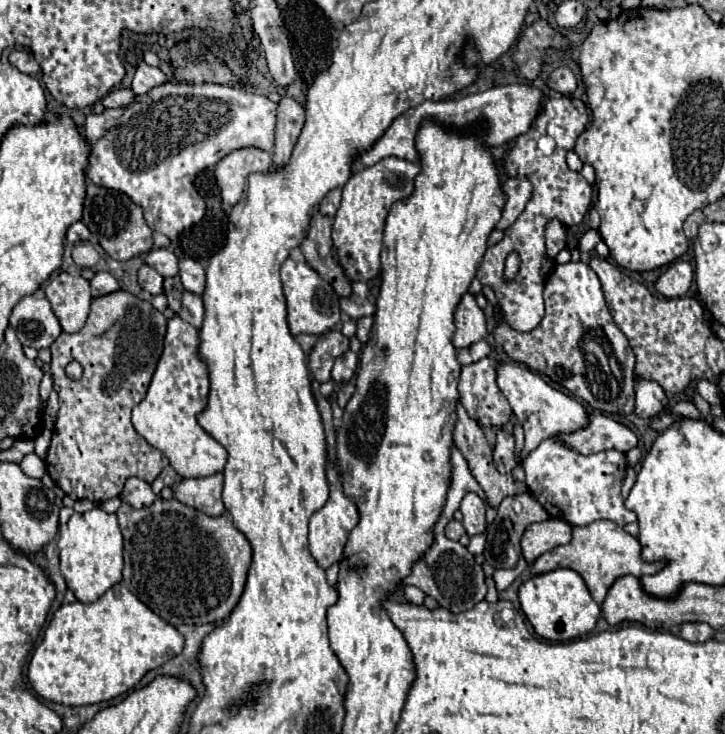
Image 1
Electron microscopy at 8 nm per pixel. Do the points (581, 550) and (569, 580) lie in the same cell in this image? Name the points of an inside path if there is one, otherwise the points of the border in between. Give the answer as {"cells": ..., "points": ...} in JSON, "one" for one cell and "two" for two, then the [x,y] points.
{"cells":"two","points":[[555,566],[569,568],[580,574],[588,590],[591,592],[592,598],[601,605]]}

